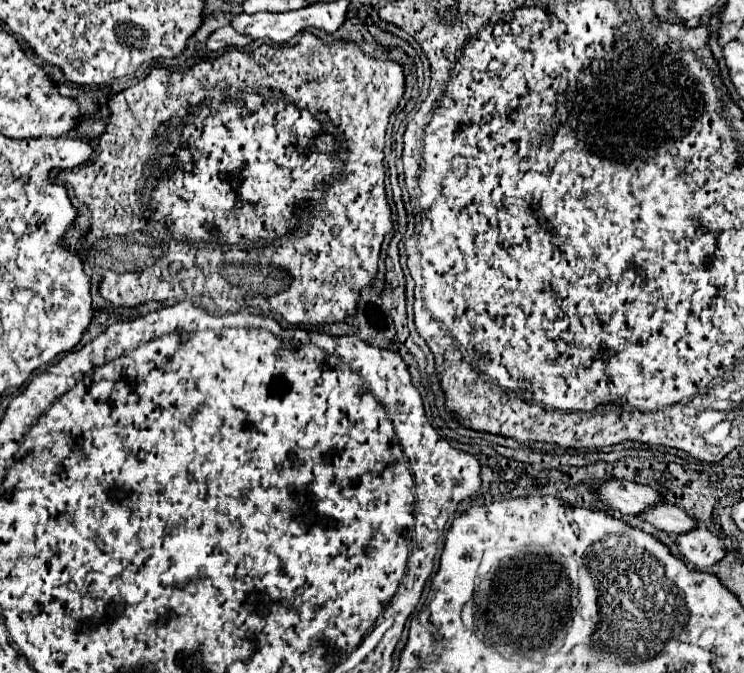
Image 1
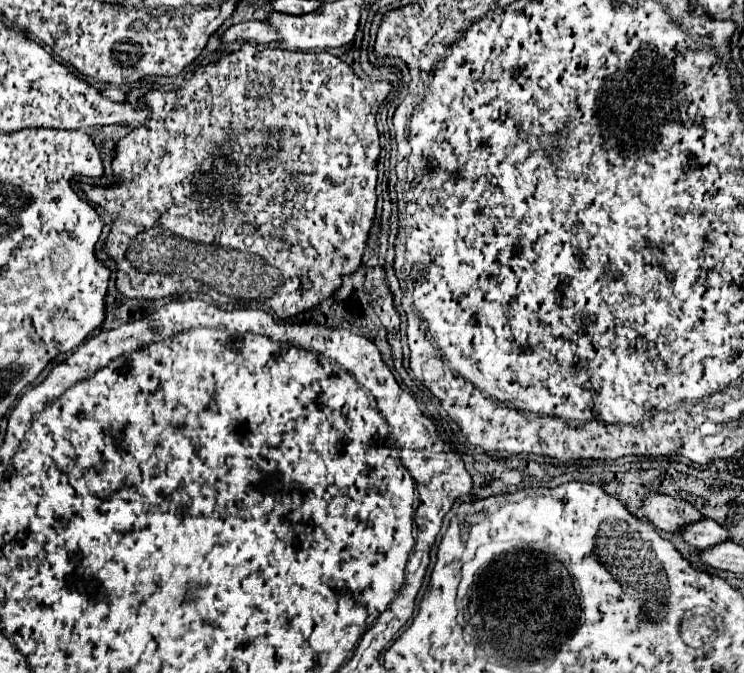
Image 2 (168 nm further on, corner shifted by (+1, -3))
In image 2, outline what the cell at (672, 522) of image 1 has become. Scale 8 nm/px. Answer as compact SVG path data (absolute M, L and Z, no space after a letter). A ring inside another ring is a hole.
M706 518L692 522L688 526L682 526L682 530L678 530L676 534L682 536L696 550L706 550L708 546L728 540L728 532L714 520L706 520Z

